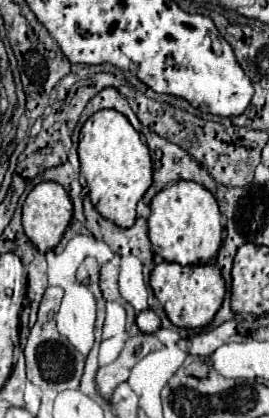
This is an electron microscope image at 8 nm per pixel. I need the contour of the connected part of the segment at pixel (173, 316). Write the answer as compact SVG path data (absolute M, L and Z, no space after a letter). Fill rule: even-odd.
M162 261L152 271L150 287L152 287L156 299L162 303L168 319L176 327L184 327L184 329L208 327L212 323L214 315L218 313L218 309L224 301L224 293L226 293L224 279L218 273L218 267L214 263L182 267L178 263Z

